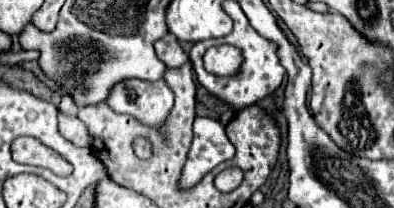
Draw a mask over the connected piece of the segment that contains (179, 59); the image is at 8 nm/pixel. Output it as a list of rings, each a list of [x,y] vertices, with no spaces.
[[[170,33],[158,39],[154,47],[156,47],[158,59],[162,63],[166,63],[168,67],[178,67],[178,65],[184,65],[188,61],[188,53],[182,49],[182,45],[178,43],[176,37]]]

